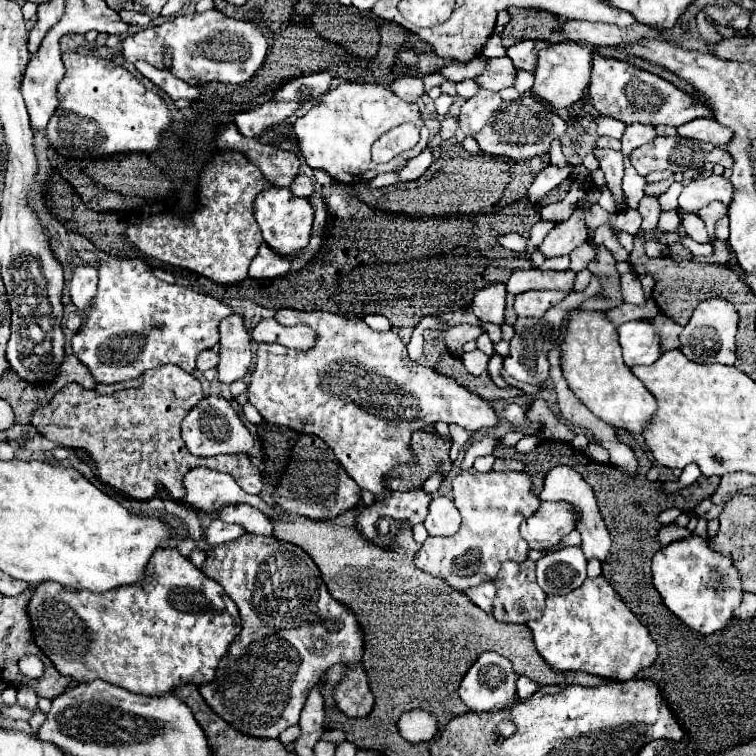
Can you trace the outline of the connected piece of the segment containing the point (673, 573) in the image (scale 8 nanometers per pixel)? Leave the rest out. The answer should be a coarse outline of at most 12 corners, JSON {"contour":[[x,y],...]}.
{"contour":[[689,535],[653,557],[653,585],[693,631],[743,599],[733,557]]}

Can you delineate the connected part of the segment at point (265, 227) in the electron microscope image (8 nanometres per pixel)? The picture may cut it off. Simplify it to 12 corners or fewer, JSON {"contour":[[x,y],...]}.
{"contour":[[285,187],[253,201],[263,239],[295,257],[309,241],[313,209]]}

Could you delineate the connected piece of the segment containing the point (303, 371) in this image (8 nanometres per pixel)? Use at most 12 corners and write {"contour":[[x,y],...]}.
{"contour":[[281,308],[259,343],[249,403],[385,495],[435,421],[497,423],[393,331]]}

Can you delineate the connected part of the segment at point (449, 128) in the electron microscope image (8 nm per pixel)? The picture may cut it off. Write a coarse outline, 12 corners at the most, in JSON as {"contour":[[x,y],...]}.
{"contour":[[447,115],[441,121],[440,136],[451,139],[458,122]]}

